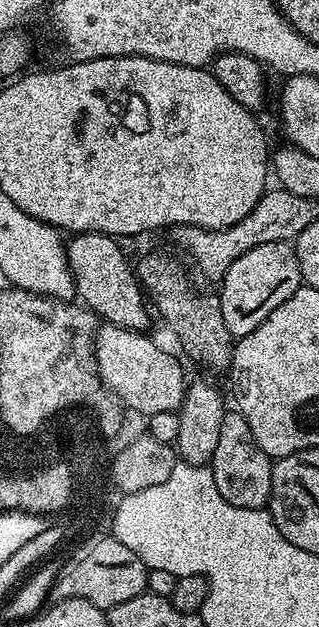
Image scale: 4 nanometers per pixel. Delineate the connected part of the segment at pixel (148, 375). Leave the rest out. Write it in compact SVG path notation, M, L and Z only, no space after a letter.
M102 323L97 326L96 336L93 338L96 350L96 368L102 384L113 393L127 410L135 409L138 413L149 415L151 413L173 413L182 407L182 397L186 393L188 377L182 374L178 361L170 353L165 353L156 342L145 332L134 332Z

